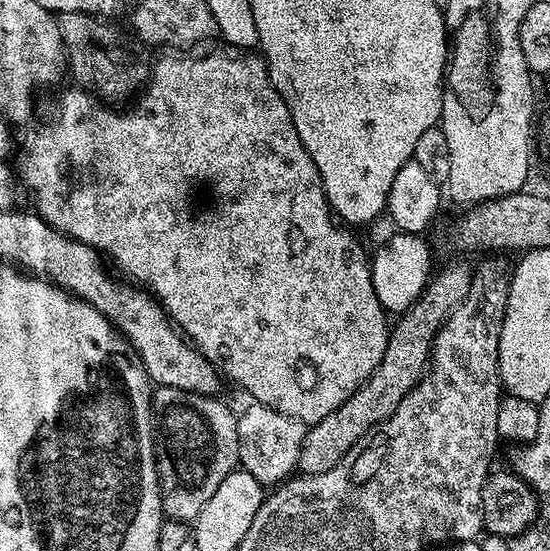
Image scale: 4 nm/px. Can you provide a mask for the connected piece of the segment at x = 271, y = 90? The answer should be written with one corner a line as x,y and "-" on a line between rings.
219,46
216,52
207,52
204,56
187,56
191,54
171,55
175,56
163,56
156,64
153,64
145,87
138,93
137,99
134,101
134,104
136,104
132,112
119,112
123,110
116,110
114,107
108,106
99,97
92,96
90,92
81,87
70,86
71,88
65,89
60,94
59,101
55,104
55,109
51,112
51,120
37,125
36,128
29,129
24,136
21,136
21,152
23,148
24,156
23,161
19,164
19,168
17,167
18,179
21,181
24,189
31,188
31,196
35,199
35,206
33,208
40,220
46,222
51,228
56,228
63,235
72,236
77,242
87,244
90,248
95,249
96,252
106,257
108,261
115,260
116,266
120,268
118,271
124,277
130,278
136,285
146,286
151,295
159,301
159,305
167,313
171,323
215,365
216,369
226,379
228,376
233,383
240,384
251,395
250,399
254,403
269,406
289,418
297,418
302,424
308,426
321,422
321,418
325,418
325,414
337,410
337,406
341,406
341,402
348,400
371,377
373,370
377,370
377,366
385,354
387,333
389,331
389,316
388,313
384,312
381,302
373,290
373,278
371,277
368,253
363,253
363,248
359,245
358,238
351,233
354,231
350,227
340,226
337,223
336,217
331,211
331,206
327,202
327,192
323,189
321,174
317,170
313,158
309,158
309,150
305,150
301,138
297,138
297,126
293,126
293,118
289,114
289,106
285,106
285,102
279,97
275,87
271,85
271,79
267,73
267,61
263,59
262,55
256,54
251,50
232,48
230,46

